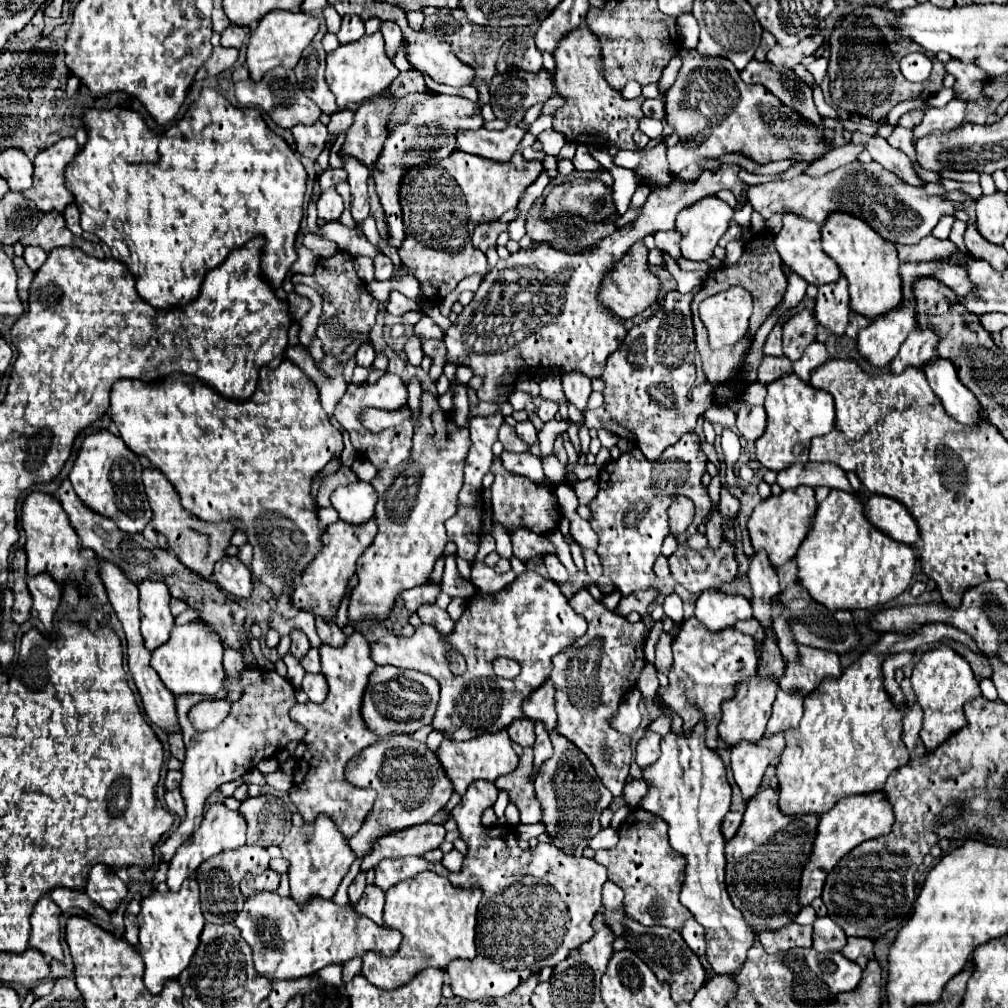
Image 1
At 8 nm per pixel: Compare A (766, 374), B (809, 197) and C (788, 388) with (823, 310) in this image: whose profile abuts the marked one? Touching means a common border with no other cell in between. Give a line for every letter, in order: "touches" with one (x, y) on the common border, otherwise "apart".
A: apart
B: apart
C: apart

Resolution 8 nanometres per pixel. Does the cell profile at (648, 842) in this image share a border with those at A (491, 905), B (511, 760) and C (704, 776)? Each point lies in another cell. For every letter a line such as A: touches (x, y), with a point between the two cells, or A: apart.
A: touches (603, 866)
B: apart
C: touches (683, 875)

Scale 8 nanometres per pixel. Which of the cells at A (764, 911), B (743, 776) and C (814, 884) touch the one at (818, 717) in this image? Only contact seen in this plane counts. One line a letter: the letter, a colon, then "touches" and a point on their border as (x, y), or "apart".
A: touches (792, 814)
B: touches (784, 743)
C: touches (848, 796)

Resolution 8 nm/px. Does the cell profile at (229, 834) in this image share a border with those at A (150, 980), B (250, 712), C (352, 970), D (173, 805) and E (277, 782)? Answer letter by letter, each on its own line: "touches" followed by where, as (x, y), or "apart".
A: touches (181, 885)
B: touches (192, 834)
C: apart
D: apart
E: apart

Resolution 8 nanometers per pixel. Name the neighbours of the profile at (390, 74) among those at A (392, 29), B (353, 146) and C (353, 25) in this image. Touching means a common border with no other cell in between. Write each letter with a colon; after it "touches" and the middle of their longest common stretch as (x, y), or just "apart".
A: touches (384, 45)
B: touches (372, 98)
C: touches (352, 42)

